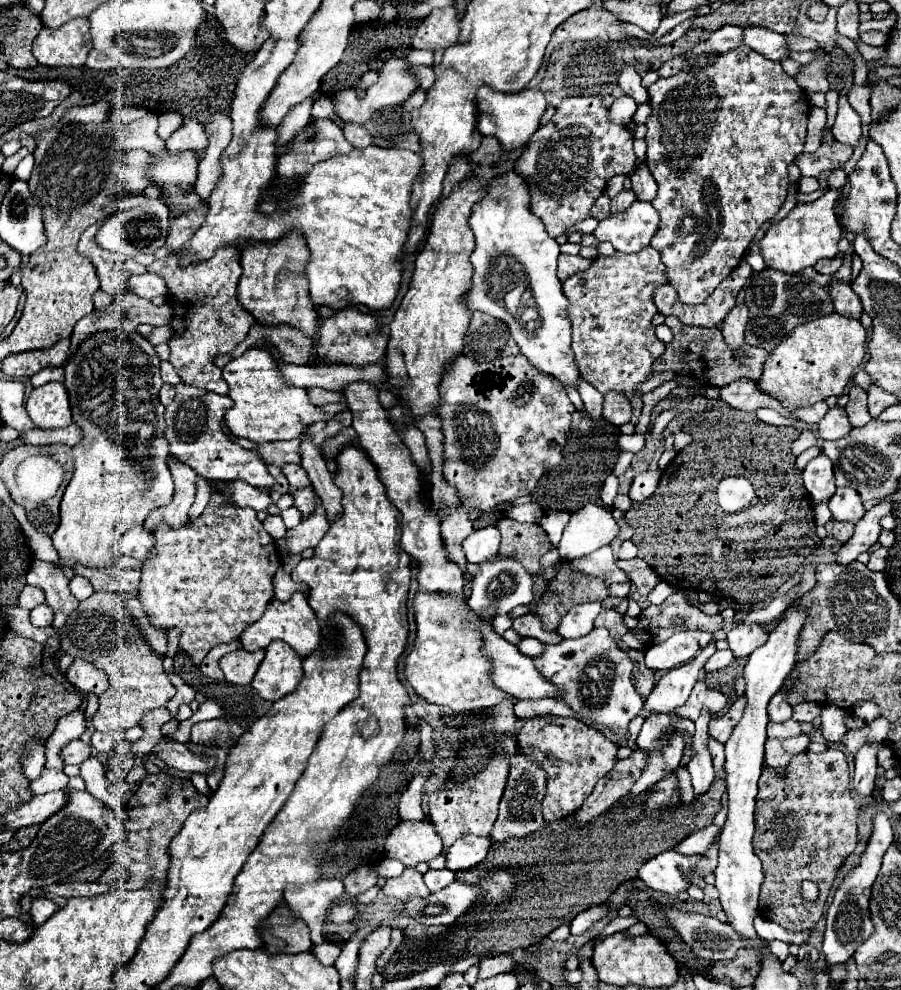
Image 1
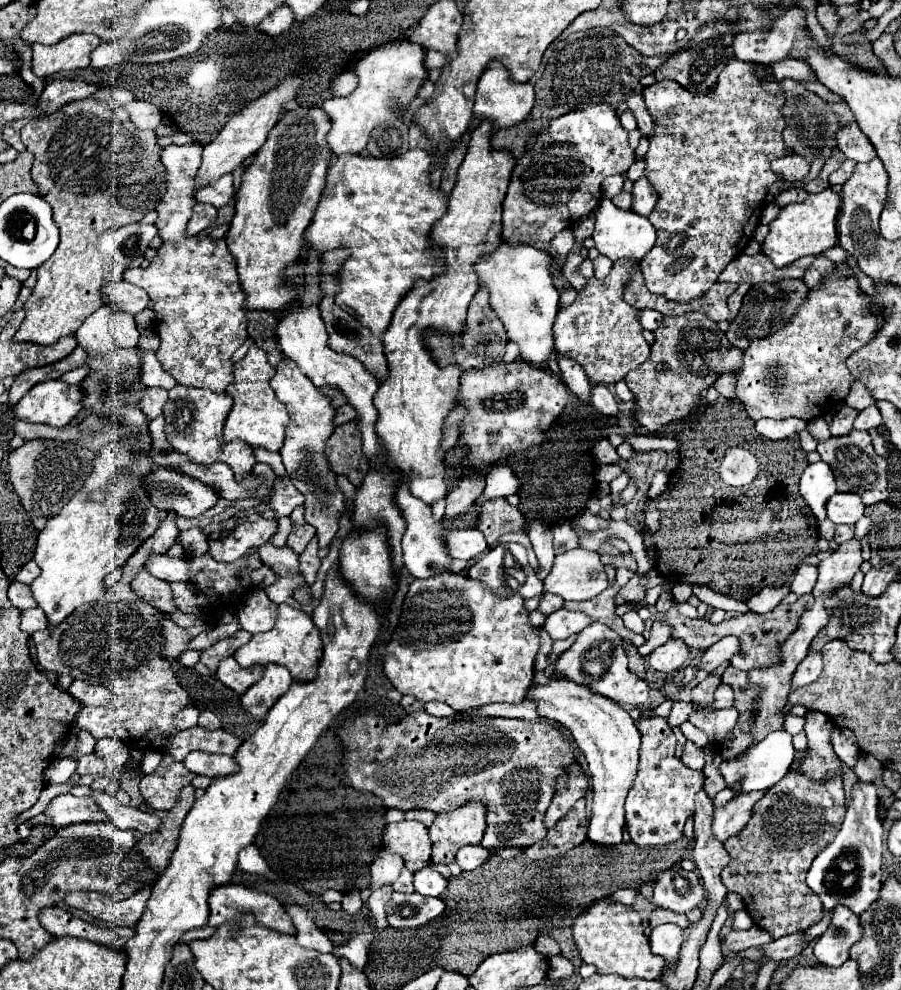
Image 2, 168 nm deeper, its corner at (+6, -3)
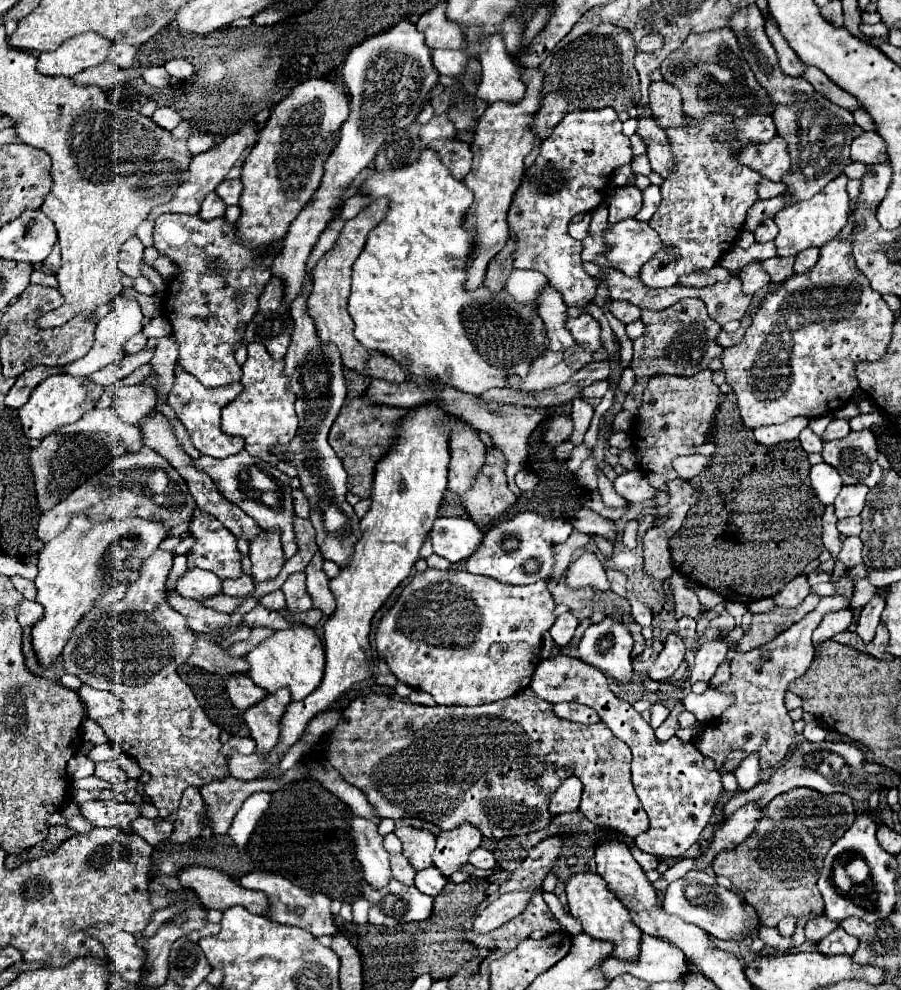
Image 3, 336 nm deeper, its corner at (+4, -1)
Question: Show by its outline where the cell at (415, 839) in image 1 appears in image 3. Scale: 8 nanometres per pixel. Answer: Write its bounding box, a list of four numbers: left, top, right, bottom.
[394,828,436,870]

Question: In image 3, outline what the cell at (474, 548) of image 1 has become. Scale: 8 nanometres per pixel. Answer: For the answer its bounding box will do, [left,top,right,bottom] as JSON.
[430,516,482,562]

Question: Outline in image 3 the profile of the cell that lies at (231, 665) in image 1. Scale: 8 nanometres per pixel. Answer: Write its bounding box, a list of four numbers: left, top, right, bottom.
[226,676,268,712]

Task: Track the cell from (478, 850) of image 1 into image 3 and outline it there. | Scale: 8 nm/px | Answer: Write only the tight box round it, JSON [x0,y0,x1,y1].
[470,848,496,870]

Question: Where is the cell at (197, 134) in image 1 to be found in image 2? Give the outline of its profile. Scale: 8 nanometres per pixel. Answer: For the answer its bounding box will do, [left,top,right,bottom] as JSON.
[124,142,248,392]

